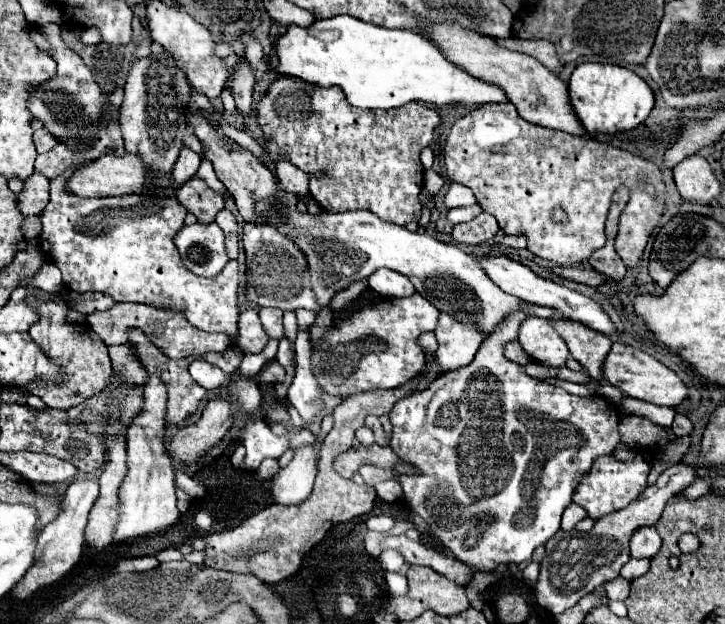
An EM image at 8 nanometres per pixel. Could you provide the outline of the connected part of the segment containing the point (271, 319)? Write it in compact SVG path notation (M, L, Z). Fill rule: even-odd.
M267 307L267 309L259 309L259 317L269 339L281 341L283 339L283 311Z

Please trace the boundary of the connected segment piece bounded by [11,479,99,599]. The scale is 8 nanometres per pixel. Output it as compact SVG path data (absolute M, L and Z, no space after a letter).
M77 479L67 487L65 497L63 497L63 511L57 515L57 519L53 519L49 525L43 527L41 535L37 537L35 561L29 567L29 571L25 573L25 577L11 589L11 597L27 599L33 593L37 593L37 591L53 585L61 577L65 577L77 565L77 561L83 553L87 517L89 517L89 511L93 507L93 503L97 501L97 493L99 493L97 479L85 479L85 481Z

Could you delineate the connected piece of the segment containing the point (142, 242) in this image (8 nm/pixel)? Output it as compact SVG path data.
M77 160L61 174L61 177L57 177L57 179L51 181L51 199L49 199L47 207L41 213L42 232L39 238L39 244L42 251L49 253L51 259L55 261L55 265L61 269L63 283L71 291L79 291L79 293L85 293L85 291L101 291L105 295L111 295L115 301L133 301L133 303L143 303L143 305L151 305L151 307L159 307L159 309L179 311L179 313L183 313L185 319L189 319L189 323L193 323L193 327L197 327L201 331L209 331L209 333L225 333L225 335L229 335L231 341L237 341L237 319L239 319L239 311L237 311L239 267L237 267L237 261L229 261L225 265L225 269L217 277L213 277L213 279L205 279L205 277L193 275L189 269L185 269L185 265L181 263L179 253L177 253L177 249L173 245L173 237L185 225L183 219L187 215L187 211L181 207L181 203L177 199L171 199L171 197L165 197L165 195L161 195L159 199L155 195L147 195L147 197L145 195L121 195L121 197L103 197L103 199L81 199L77 195L65 193L65 183L71 178L73 171L83 163L83 161Z

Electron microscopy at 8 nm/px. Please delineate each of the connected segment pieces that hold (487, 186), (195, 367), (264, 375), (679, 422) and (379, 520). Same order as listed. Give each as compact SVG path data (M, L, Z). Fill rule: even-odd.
M513 103L481 105L469 111L467 115L459 117L447 137L445 167L447 167L449 179L461 185L467 185L475 193L477 203L483 207L483 211L493 215L499 227L507 235L525 233L529 241L527 249L533 255L559 263L563 267L571 267L573 263L585 263L595 249L605 245L607 241L605 221L607 221L611 197L619 185L627 185L631 191L631 199L619 217L619 227L615 237L615 251L619 253L619 257L627 267L637 265L647 245L647 239L657 227L665 209L665 185L661 179L661 171L653 161L647 161L633 153L617 149L601 139L569 135L563 131L553 131L541 125L533 125L519 117ZM643 181L655 187L657 197L651 197L645 193ZM555 207L563 207L567 211L567 217L569 217L567 223L561 225L551 221L551 209Z
M195 359L189 365L189 373L197 383L201 383L201 387L205 387L209 391L219 389L229 379L229 375L225 375L217 365L211 365L211 363L203 361L203 359Z
M273 359L261 367L261 371L255 375L253 381L255 383L283 383L285 381L285 369L277 359Z
M677 415L675 421L673 421L673 433L677 437L683 437L683 435L689 435L691 433L691 421L683 415Z
M375 515L375 517L369 517L367 519L367 529L371 531L391 531L391 527L395 525L395 519L393 517L387 517L387 515Z

